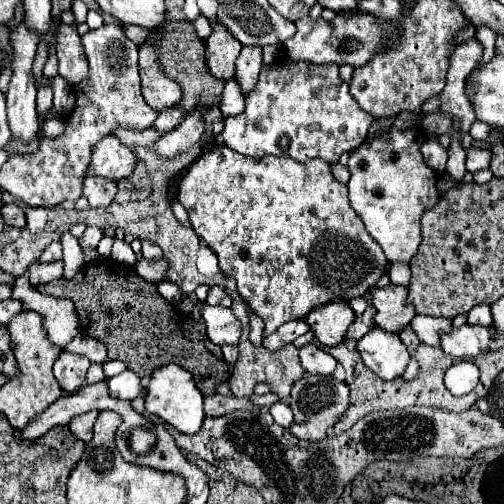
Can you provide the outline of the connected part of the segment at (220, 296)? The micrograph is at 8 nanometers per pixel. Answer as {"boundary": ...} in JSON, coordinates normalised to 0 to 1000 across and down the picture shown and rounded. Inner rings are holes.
{"boundary":[[[421,567],[417,571],[417,579],[413,579],[413,591],[409,591],[409,599],[413,603],[433,603],[433,607],[448,607],[448,611],[456,611],[456,603],[460,603],[460,595],[456,595],[456,587],[437,571],[437,567]]]}

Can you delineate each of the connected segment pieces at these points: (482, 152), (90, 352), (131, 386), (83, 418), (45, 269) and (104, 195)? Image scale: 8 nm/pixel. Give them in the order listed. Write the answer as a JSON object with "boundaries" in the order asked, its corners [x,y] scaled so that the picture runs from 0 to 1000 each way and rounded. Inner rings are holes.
{"boundaries":[[[[933,294],[929,298],[929,337],[944,341],[952,333],[968,333],[972,313],[976,313],[972,298],[964,298],[964,294]]],[[[159,663],[151,667],[141,679],[129,687],[129,694],[137,694],[147,700],[167,702],[175,710],[183,710],[183,718],[210,718],[210,694],[194,687],[194,675],[179,671],[173,665]]],[[[246,734],[242,742],[214,750],[214,774],[222,790],[242,790],[242,794],[266,794],[282,778],[278,750],[262,734]]],[[[183,813],[183,817],[171,817],[171,821],[159,821],[159,825],[147,825],[143,837],[135,841],[139,857],[163,873],[167,881],[175,881],[183,873],[183,849],[187,849],[187,837],[194,829],[194,817]]],[[[99,520],[99,524],[63,524],[60,528],[60,563],[75,571],[79,563],[95,563],[103,556],[123,552],[127,524],[123,520]]],[[[171,349],[167,353],[163,389],[171,389],[171,397],[183,413],[218,409],[226,397],[226,385],[230,385],[230,361],[210,357],[202,349]]]]}

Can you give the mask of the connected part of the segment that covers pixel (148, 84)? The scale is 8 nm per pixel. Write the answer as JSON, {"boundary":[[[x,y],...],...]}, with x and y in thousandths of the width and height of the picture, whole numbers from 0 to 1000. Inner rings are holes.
{"boundary":[[[290,83],[278,91],[278,155],[282,155],[282,187],[286,198],[306,218],[325,218],[345,210],[361,194],[361,179],[345,159],[321,151],[306,95]]]}

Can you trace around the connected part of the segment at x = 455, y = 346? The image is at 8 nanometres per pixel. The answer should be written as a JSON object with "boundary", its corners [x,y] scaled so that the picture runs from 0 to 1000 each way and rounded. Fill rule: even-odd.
{"boundary":[[[921,643],[917,651],[877,667],[873,690],[905,714],[940,714],[944,706],[972,694],[976,675],[980,675],[980,651]]]}

